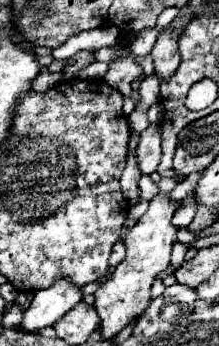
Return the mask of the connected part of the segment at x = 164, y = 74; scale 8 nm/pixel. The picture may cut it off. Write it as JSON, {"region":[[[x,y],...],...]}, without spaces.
{"region":[[[163,29],[153,51],[153,65],[155,65],[155,75],[159,81],[169,81],[177,67],[179,67],[179,53],[177,53],[177,37],[173,29]]]}

